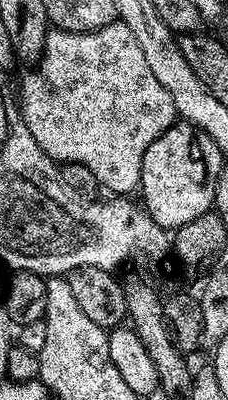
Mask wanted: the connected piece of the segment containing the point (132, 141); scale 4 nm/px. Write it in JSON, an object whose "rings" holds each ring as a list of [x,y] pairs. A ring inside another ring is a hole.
{"rings":[[[116,21],[96,31],[48,30],[43,56],[37,61],[36,67],[39,68],[36,71],[29,72],[20,81],[19,91],[17,87],[17,102],[25,125],[29,129],[29,133],[33,133],[37,145],[41,145],[41,149],[45,154],[60,165],[80,163],[87,166],[95,174],[96,180],[102,185],[104,183],[111,190],[108,192],[114,193],[119,197],[130,196],[132,194],[130,191],[139,187],[145,149],[149,149],[149,145],[153,145],[153,141],[157,141],[157,137],[161,137],[161,133],[165,133],[165,129],[169,129],[171,124],[176,122],[177,116],[175,114],[173,97],[169,95],[165,85],[161,85],[161,81],[157,81],[157,77],[153,77],[153,69],[149,69],[149,64],[145,61],[145,53],[141,51],[141,45],[137,45],[137,37],[133,37],[133,32],[129,29],[129,25]]]}

